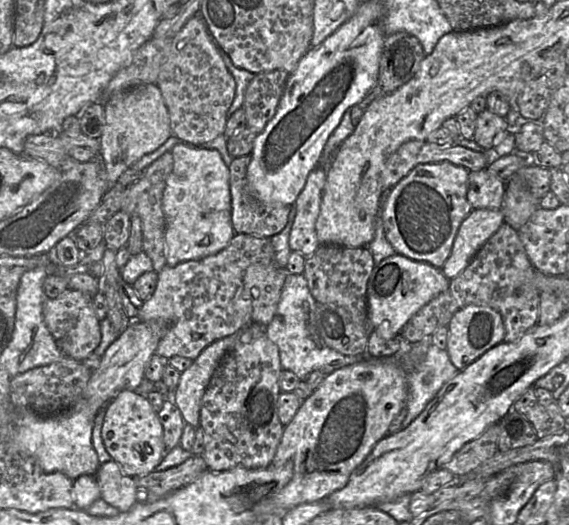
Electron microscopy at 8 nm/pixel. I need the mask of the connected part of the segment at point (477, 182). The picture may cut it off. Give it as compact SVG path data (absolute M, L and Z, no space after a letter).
M487 169L469 172L467 200L473 209L501 209L506 181Z

